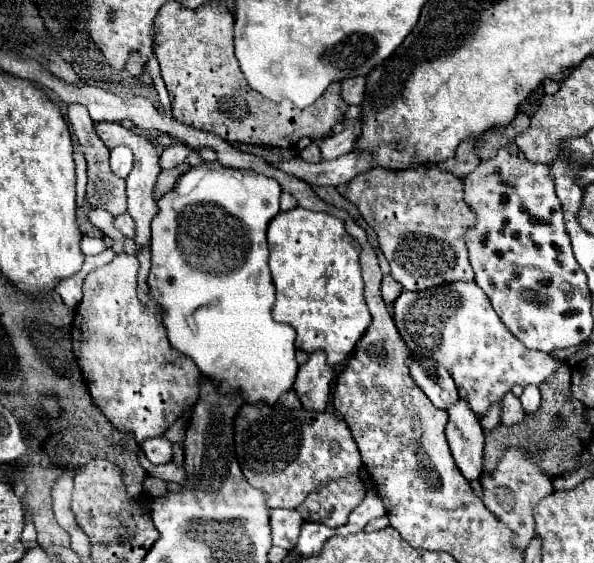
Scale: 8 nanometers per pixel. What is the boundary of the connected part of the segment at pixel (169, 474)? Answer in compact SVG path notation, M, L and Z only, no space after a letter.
M140 456L140 464L144 466L144 470L152 476L160 476L162 480L168 480L168 482L178 482L178 484L184 484L186 482L186 474L182 468L178 468L174 462L166 464L166 466L154 466L150 464L144 456Z

